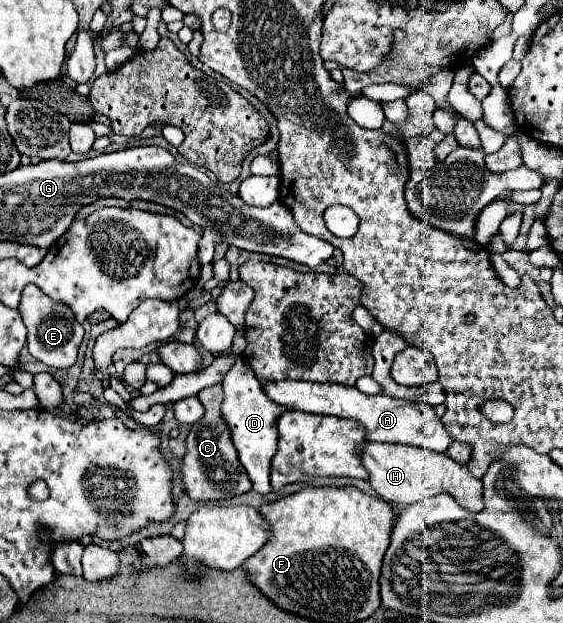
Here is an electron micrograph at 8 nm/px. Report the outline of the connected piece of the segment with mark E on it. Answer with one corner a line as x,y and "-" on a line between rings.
27,285
21,293
19,311
27,327
29,353
37,361
57,369
67,369
75,365
79,345
83,341
83,325
77,323
77,319
73,319
73,311
69,311
69,307
65,307
63,303
53,303
53,299
49,299
41,289
37,289
35,285

